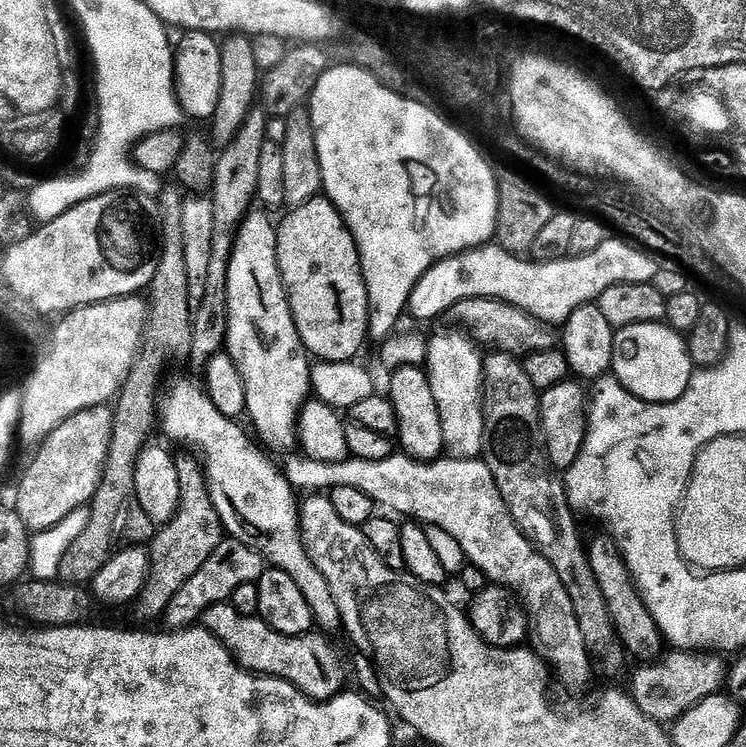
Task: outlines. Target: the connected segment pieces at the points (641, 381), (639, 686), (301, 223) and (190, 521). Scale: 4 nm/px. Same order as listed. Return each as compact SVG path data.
M661 322L659 324L635 324L634 326L626 326L619 329L614 335L614 350L612 351L612 366L610 369L611 375L619 380L620 384L629 392L629 394L636 396L638 399L643 400L650 404L666 404L674 403L676 400L682 398L684 392L688 388L688 384L692 380L694 373L694 365L690 354L688 353L688 342L683 335L679 336L672 328L667 328L667 323Z
M712 650L669 651L658 663L639 667L642 669L632 680L630 694L639 709L651 720L665 726L671 725L698 706L698 702L717 695L725 687L730 668L727 663L724 665L720 656L723 655Z
M307 200L304 204L295 205L291 211L276 228L277 264L301 342L317 361L330 364L343 360L355 361L359 357L356 355L359 354L364 339L369 339L370 336L368 295L358 246L346 226L344 215L332 205L331 200Z
M176 456L180 501L174 518L163 525L150 541L148 580L134 604L136 614L142 620L159 621L174 594L178 594L178 590L194 578L202 566L206 566L206 558L210 558L210 554L214 554L214 550L218 550L220 543L226 539L224 523L220 521L208 489L205 465L197 457L196 460L192 456Z

